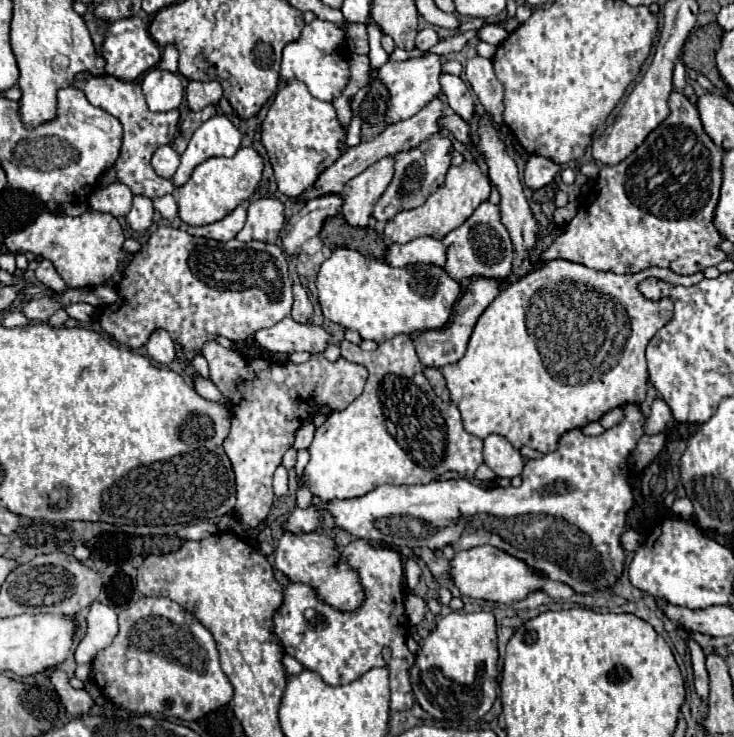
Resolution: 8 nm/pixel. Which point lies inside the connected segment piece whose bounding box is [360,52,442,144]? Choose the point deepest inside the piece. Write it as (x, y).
(412, 83)

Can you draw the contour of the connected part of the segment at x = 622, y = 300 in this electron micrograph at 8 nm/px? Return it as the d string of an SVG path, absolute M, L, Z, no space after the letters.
M550 260L544 266L540 266L534 272L530 272L528 276L522 276L512 286L504 288L494 298L494 302L482 312L482 316L478 318L478 322L474 326L474 332L470 336L470 342L468 342L466 354L458 362L442 368L442 374L446 378L446 386L450 390L450 402L460 410L466 432L470 432L476 438L486 438L488 434L500 434L514 448L530 446L534 450L540 450L540 452L548 454L548 452L554 452L556 450L556 444L558 444L558 440L560 440L560 436L564 432L574 430L574 428L582 428L582 426L586 426L586 424L590 424L594 420L600 420L608 410L618 408L622 404L628 404L628 402L640 404L640 402L644 402L644 398L646 398L646 384L648 384L648 370L646 370L644 350L646 350L650 338L672 318L672 308L674 308L674 304L672 304L670 298L666 298L666 302L648 302L638 292L638 282L644 280L646 276L656 276L660 280L676 282L676 284L682 284L682 286L694 286L694 284L698 284L704 278L702 274L678 276L670 268L658 268L658 266L640 270L636 274L622 274L622 276L618 276L614 272L592 270L592 268L586 268L584 264L576 264L576 262L570 262L570 260Z

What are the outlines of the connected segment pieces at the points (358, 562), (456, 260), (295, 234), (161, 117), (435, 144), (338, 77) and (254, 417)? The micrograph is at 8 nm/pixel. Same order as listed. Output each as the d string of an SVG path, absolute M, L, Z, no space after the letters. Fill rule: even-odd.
M364 540L350 542L342 550L342 560L358 572L364 588L364 602L354 612L342 612L322 602L308 584L290 584L284 592L284 604L274 614L274 632L278 634L286 654L296 658L304 668L318 672L330 686L348 684L370 668L390 668L390 710L410 710L414 694L408 668L414 654L406 646L408 618L404 614L404 570L400 554L392 548L374 548Z
M490 200L482 202L474 214L456 230L452 230L442 244L446 246L446 272L454 280L484 276L484 278L506 278L512 272L514 248L508 236L508 228L500 222L500 210Z
M326 194L308 200L304 208L298 214L294 214L284 228L282 248L286 256L296 256L300 246L320 232L324 218L334 216L338 208L340 208L340 194Z
M100 74L100 76L92 76L86 86L84 86L84 94L88 98L90 104L110 112L112 116L116 116L122 126L124 126L124 140L122 140L122 148L120 148L120 156L114 164L116 176L122 184L126 184L132 194L142 194L146 198L160 198L166 194L174 192L174 186L170 180L160 178L150 160L152 154L156 152L156 148L170 144L174 140L176 128L178 128L178 110L170 110L170 112L150 112L144 100L144 94L140 90L140 82L136 80L122 80L110 74Z
M438 130L436 134L432 134L428 140L420 142L418 146L396 152L394 154L394 178L388 184L388 188L384 190L384 194L380 196L380 202L376 202L376 206L374 206L374 218L380 222L386 222L402 210L422 206L424 200L438 188L436 180L442 178L442 182L444 182L446 170L450 168L452 150L454 150L454 142L452 142L450 132Z
M312 20L310 24L306 24L300 32L300 36L286 44L284 48L284 56L282 56L282 70L280 70L280 78L284 82L290 82L290 74L294 74L294 80L300 80L306 84L308 92L318 98L318 100L326 100L332 102L336 98L342 96L348 78L350 78L350 68L348 68L348 52L344 50L344 34L346 28L342 24L334 24L334 22L326 22L326 20Z
M208 342L202 348L202 356L208 360L210 364L210 380L218 386L226 398L233 403L233 395L240 394L240 400L234 402L232 406L232 428L230 434L224 440L224 452L228 454L234 474L236 474L236 506L234 512L238 512L236 516L240 518L240 522L248 524L248 526L258 526L270 512L272 500L274 500L274 492L272 492L272 474L276 470L276 466L280 464L284 450L288 450L288 446L294 444L294 432L300 428L304 418L312 418L314 412L320 408L320 404L328 404L332 410L342 410L344 406L348 406L356 396L362 394L368 372L364 370L364 366L360 364L352 364L344 358L340 358L338 362L328 362L322 354L314 354L310 356L308 362L296 366L292 362L280 366L274 364L266 358L260 358L256 354L256 348L248 350L248 354L240 354L238 350L228 350L224 346L220 346L218 342Z

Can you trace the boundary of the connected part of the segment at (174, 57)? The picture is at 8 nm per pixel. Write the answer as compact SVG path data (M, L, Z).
M166 44L162 48L162 60L158 64L162 70L172 70L172 72L178 72L178 50L176 50L176 44Z

